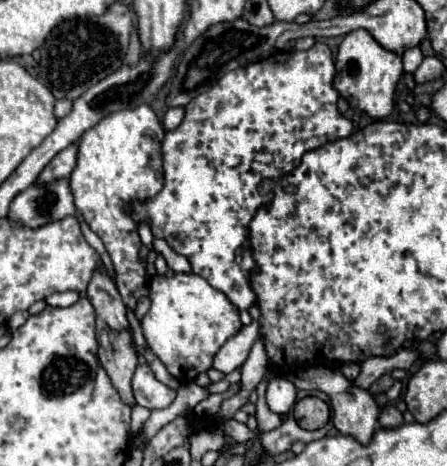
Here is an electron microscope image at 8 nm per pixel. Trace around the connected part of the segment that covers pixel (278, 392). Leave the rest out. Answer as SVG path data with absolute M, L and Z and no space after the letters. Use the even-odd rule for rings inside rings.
M282 378L270 380L268 390L266 390L266 402L272 412L288 414L292 406L296 404L296 386Z

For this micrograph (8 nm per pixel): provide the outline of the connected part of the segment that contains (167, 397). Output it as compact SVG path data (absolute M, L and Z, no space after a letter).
M140 364L136 368L134 378L132 378L132 388L134 388L136 404L150 410L168 408L176 398L176 392L164 386L162 382L158 382L146 364Z

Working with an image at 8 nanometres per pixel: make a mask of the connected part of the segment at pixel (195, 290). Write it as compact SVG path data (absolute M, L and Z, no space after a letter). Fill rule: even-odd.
M194 272L174 274L170 278L154 276L148 296L152 306L140 322L142 332L150 336L152 352L180 382L192 382L198 374L206 372L222 344L242 328L238 306Z

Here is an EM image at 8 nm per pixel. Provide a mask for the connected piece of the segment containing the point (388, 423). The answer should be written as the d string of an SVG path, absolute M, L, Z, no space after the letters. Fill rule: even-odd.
M384 406L378 422L380 422L382 428L394 428L394 426L400 426L404 420L402 420L402 414L396 406Z

